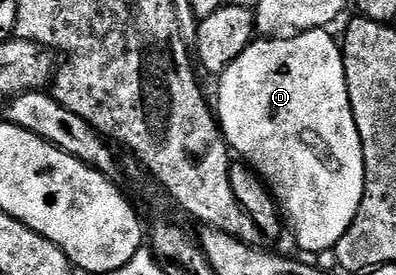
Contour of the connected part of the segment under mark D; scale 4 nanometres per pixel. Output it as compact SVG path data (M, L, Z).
M327 29L307 30L294 35L293 38L261 37L259 40L254 40L245 48L242 56L238 56L238 60L234 60L234 64L230 64L230 68L226 68L223 74L219 75L220 91L216 94L216 102L214 98L214 113L220 123L220 133L223 134L225 142L235 153L237 150L244 157L241 159L268 183L268 188L272 191L272 196L286 219L287 229L288 226L292 229L297 244L308 254L320 254L323 250L335 251L338 240L346 236L364 195L364 153L362 140L358 136L358 124L354 124L354 112L350 108L350 96L346 88L344 51L341 43L337 39L335 42L328 33Z

